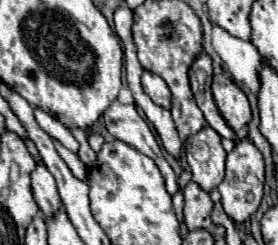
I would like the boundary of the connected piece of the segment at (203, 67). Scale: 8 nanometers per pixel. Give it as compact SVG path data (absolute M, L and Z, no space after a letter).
M204 51L198 53L196 59L194 59L194 63L190 65L188 77L190 77L190 87L192 87L192 93L194 93L194 101L202 109L206 123L220 137L236 141L238 137L234 137L234 131L224 123L224 119L218 113L218 107L214 103L212 91L210 91L210 83L212 83L212 59L210 59L210 55L206 55Z

